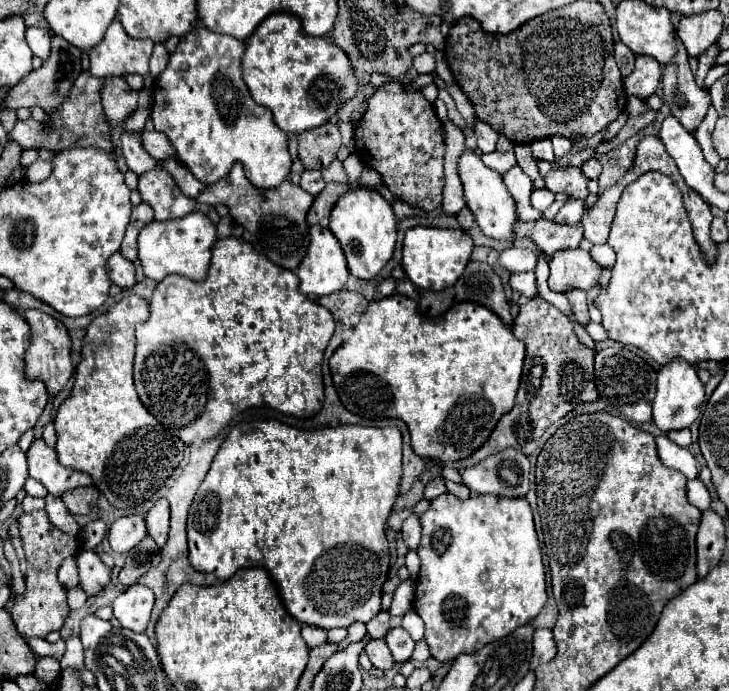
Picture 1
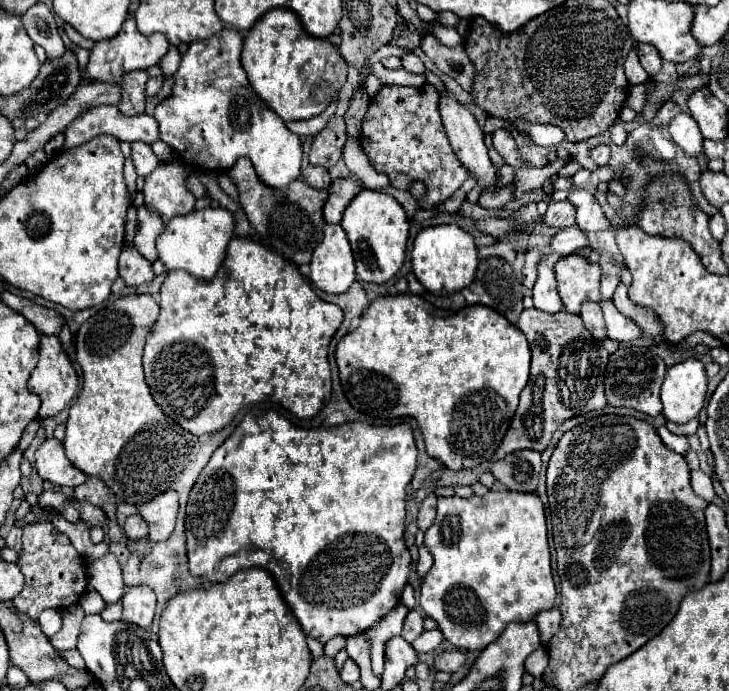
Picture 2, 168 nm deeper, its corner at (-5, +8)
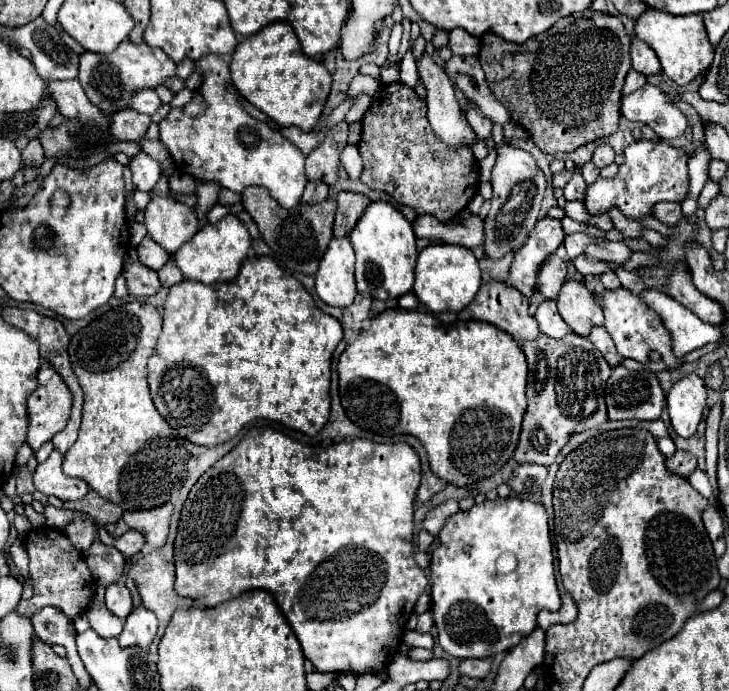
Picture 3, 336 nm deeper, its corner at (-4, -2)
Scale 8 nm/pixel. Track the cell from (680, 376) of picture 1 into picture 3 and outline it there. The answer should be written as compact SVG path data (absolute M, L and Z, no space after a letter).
M696 374L682 378L670 388L666 402L668 402L668 414L674 432L680 438L694 436L706 406L704 380Z

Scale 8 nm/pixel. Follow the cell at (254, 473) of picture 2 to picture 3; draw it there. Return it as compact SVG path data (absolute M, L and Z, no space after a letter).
M250 428L242 442L218 460L210 470L206 470L200 480L192 486L178 524L178 534L174 542L174 564L176 564L176 582L174 590L178 596L192 598L200 608L216 608L222 602L228 602L248 590L264 590L276 598L276 604L284 612L288 624L292 626L304 656L314 664L316 672L322 674L380 674L386 670L398 650L404 634L408 616L414 612L416 600L428 586L426 572L414 560L414 498L420 486L420 460L418 454L406 444L376 444L370 440L354 438L342 440L327 447L310 447L290 440L286 434L272 428Z

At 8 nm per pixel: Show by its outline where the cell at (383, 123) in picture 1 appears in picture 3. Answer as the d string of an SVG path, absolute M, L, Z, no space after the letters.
M382 84L378 92L374 94L370 108L366 110L362 118L362 140L358 142L358 152L364 162L364 170L360 180L378 192L390 194L396 202L402 202L404 206L410 206L416 214L432 214L438 220L454 220L458 218L468 202L476 196L480 188L480 176L478 176L478 162L472 156L470 148L448 148L444 142L432 132L428 118L426 118L426 102L418 98L418 94L402 84Z

